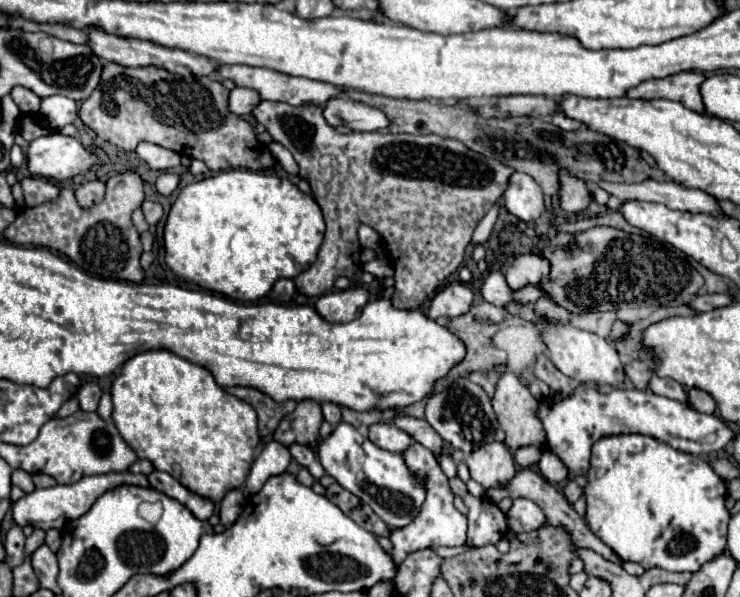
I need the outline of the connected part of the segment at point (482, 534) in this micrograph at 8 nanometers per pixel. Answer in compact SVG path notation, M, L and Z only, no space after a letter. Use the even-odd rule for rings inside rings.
M456 476L450 480L450 488L454 494L460 494L468 506L468 524L470 528L467 531L466 545L473 547L486 546L486 544L496 544L500 538L504 538L506 530L508 530L508 524L506 524L506 516L500 512L500 508L496 504L488 504L484 502L482 498L474 498L468 490L466 490L466 484Z

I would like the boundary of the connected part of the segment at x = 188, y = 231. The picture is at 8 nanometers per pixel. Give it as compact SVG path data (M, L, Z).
M229 169L180 190L164 226L164 260L176 276L192 280L204 290L240 302L256 302L270 292L278 278L296 278L300 270L308 268L316 260L316 248L320 248L322 238L324 218L310 194L302 194L288 178L278 174Z

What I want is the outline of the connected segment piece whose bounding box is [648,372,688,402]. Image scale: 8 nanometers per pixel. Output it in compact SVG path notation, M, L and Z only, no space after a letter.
M652 372L648 388L658 396L666 396L666 398L672 398L672 400L678 400L678 402L688 400L686 390L684 390L684 386L680 382L672 380L672 378L660 378L656 372Z

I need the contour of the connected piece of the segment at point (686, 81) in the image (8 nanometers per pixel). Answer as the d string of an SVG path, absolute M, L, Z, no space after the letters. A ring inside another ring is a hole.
M678 72L666 78L650 78L640 82L638 86L626 92L628 98L638 100L658 100L668 98L684 104L694 112L704 112L704 104L700 100L700 84L704 76L700 72Z

